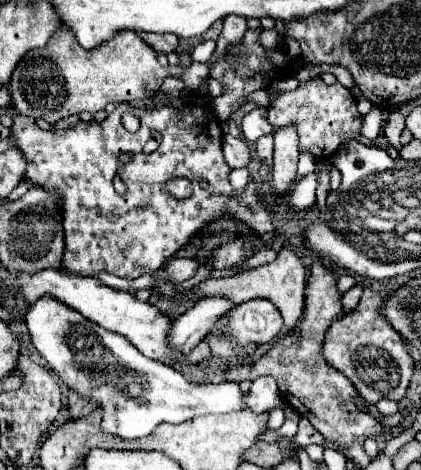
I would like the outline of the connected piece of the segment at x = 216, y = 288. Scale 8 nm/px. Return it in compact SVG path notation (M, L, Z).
M282 249L278 253L278 257L268 265L256 267L252 271L246 271L242 275L228 277L228 279L206 279L194 291L186 291L186 295L188 297L200 297L200 299L214 297L214 295L226 295L228 299L234 299L238 305L248 301L248 299L264 297L280 309L280 313L284 317L284 325L288 329L294 329L298 319L302 317L302 307L304 307L304 299L306 299L304 289L306 289L306 277L304 277L302 261L290 249Z

